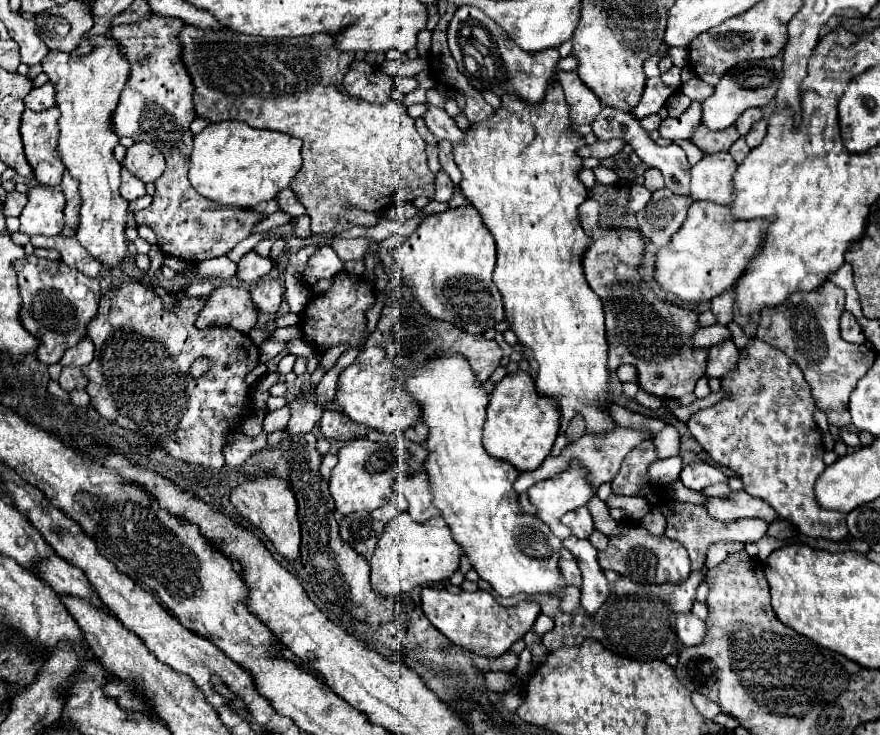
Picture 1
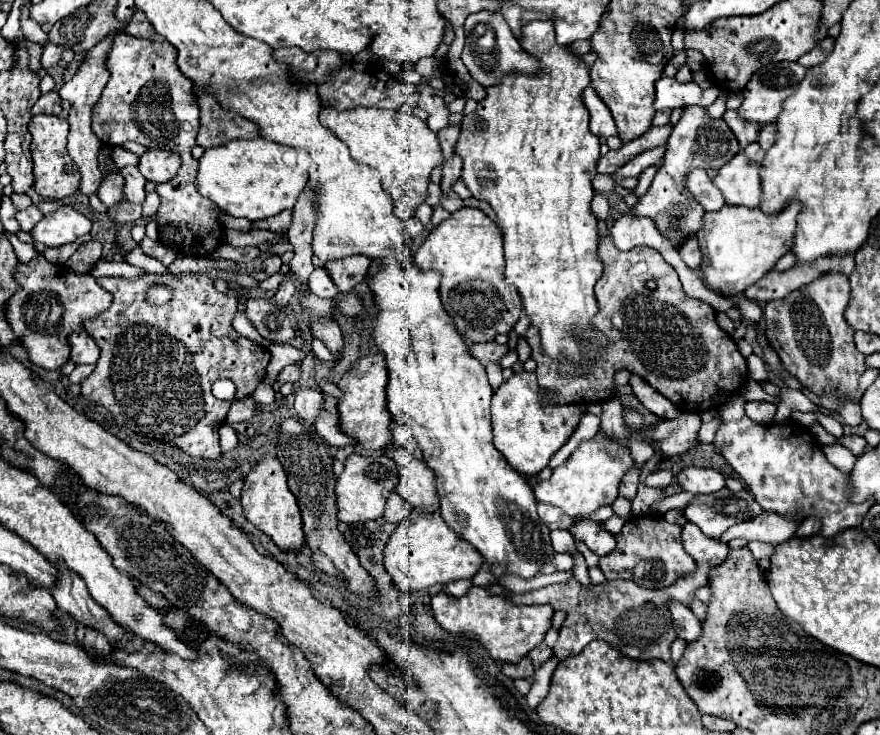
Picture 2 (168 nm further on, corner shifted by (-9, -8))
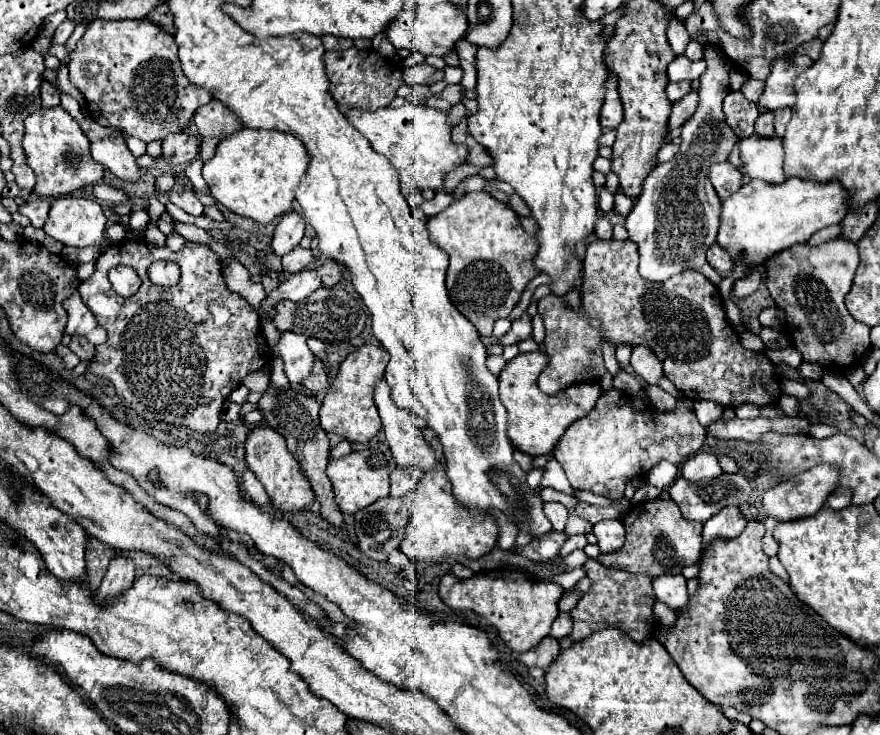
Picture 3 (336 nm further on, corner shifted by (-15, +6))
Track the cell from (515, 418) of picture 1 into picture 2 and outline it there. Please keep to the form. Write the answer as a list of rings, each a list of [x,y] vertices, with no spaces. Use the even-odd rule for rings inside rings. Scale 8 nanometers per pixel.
[[[514,373],[506,379],[492,397],[492,431],[494,447],[504,459],[524,477],[536,477],[550,461],[550,457],[568,441],[582,417],[580,405],[546,403],[534,373]]]

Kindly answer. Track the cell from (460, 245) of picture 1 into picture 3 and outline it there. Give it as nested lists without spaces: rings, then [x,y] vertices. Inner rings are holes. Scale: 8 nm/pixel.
[[[466,193],[456,199],[448,209],[428,219],[430,239],[442,247],[448,257],[446,287],[454,307],[474,323],[480,335],[490,337],[496,319],[508,317],[520,301],[528,281],[540,273],[534,259],[538,241],[528,235],[518,215],[494,199],[490,193]]]

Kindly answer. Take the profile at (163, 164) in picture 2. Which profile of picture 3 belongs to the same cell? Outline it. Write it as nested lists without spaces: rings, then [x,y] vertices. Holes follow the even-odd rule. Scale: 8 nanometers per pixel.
[[[180,131],[168,135],[162,141],[162,159],[170,165],[182,165],[194,161],[198,157],[198,149],[202,145],[202,137],[192,131]]]

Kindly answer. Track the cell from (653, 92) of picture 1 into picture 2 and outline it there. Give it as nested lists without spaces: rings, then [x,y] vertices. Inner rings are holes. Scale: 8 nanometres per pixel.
[[[660,77],[656,81],[654,109],[664,111],[664,109],[676,109],[676,107],[688,107],[688,105],[708,107],[718,99],[718,95],[720,95],[718,87],[708,87],[702,91],[696,83],[680,85],[676,79]]]

